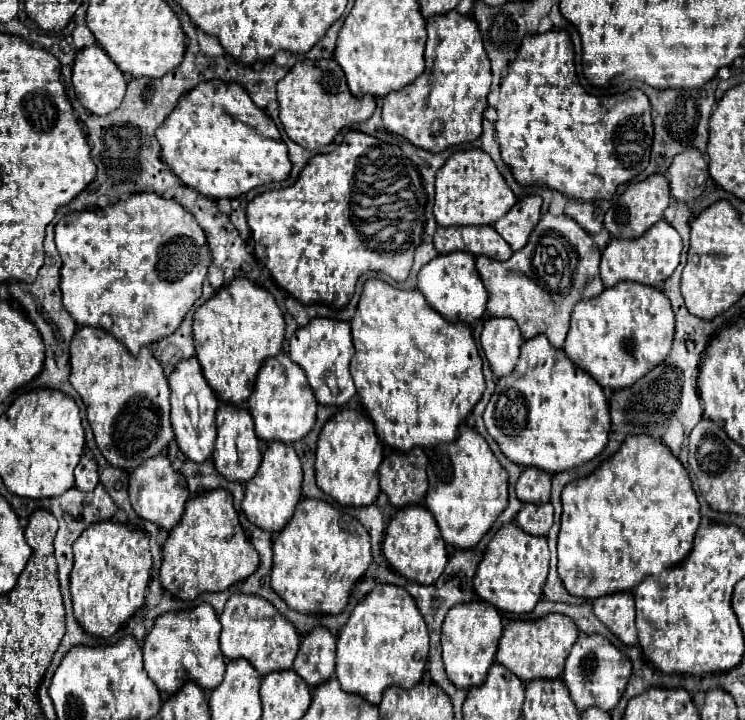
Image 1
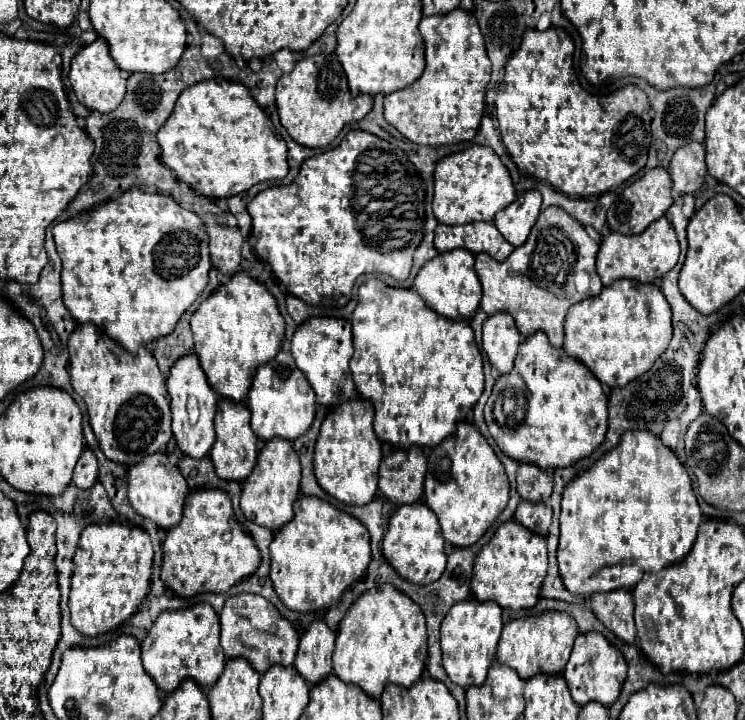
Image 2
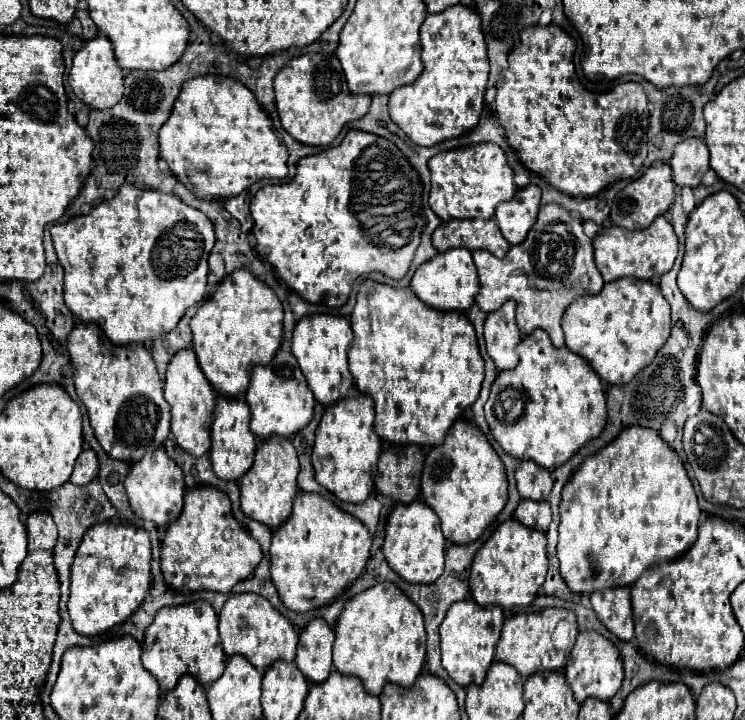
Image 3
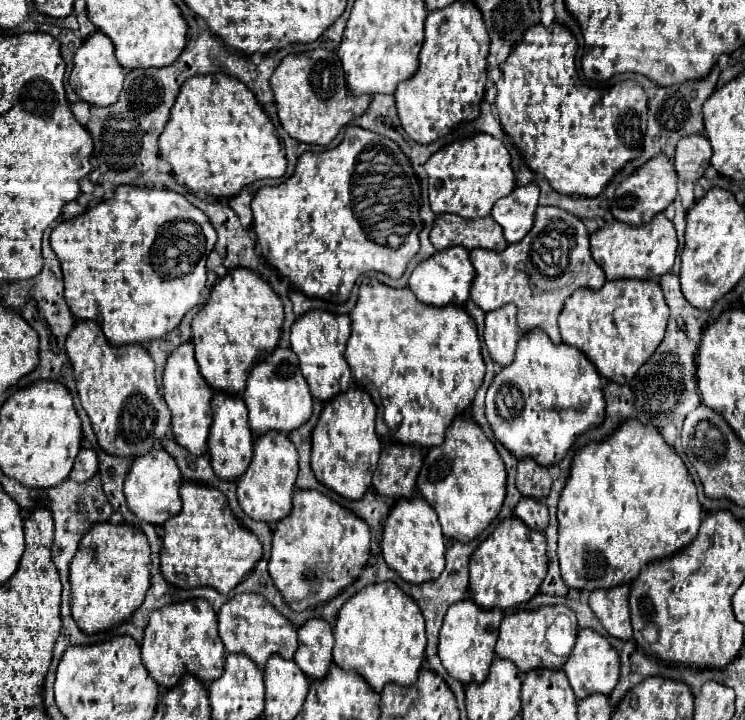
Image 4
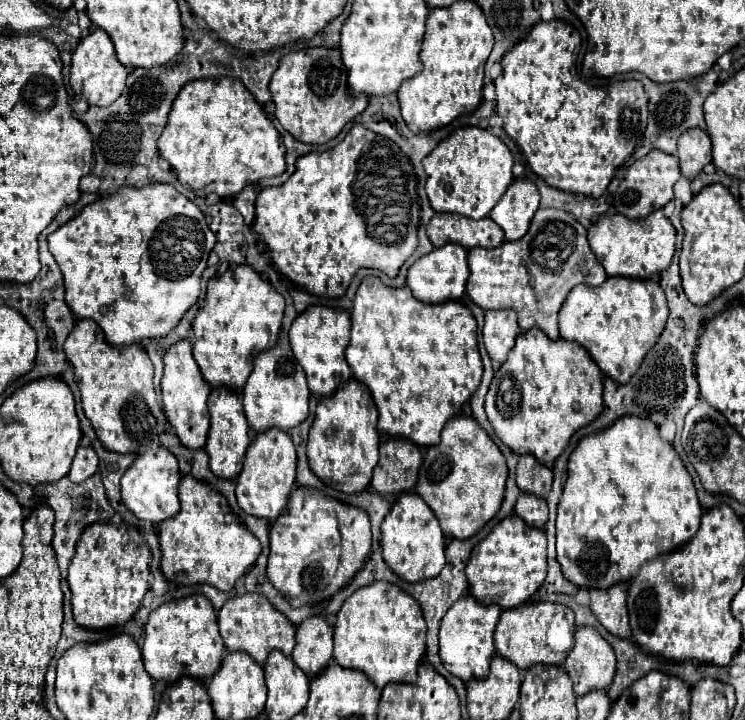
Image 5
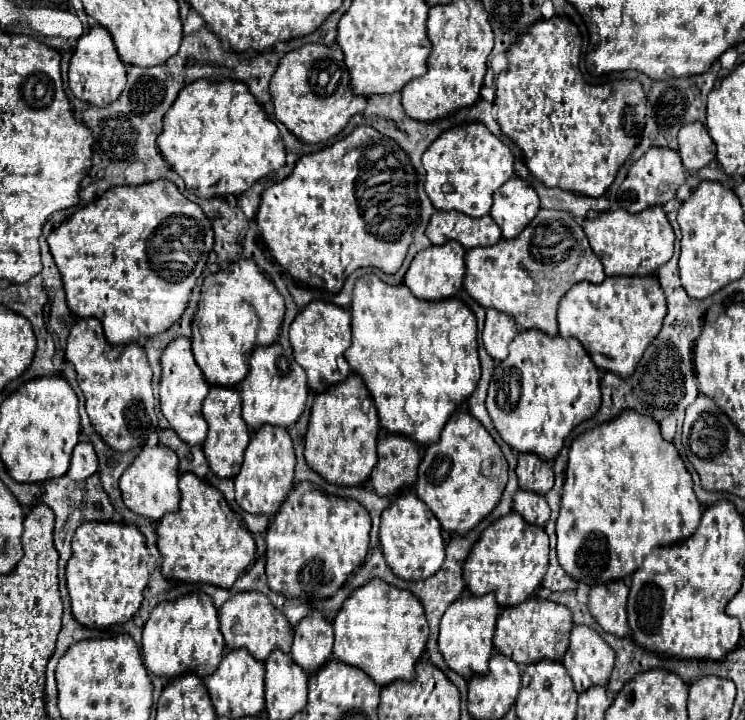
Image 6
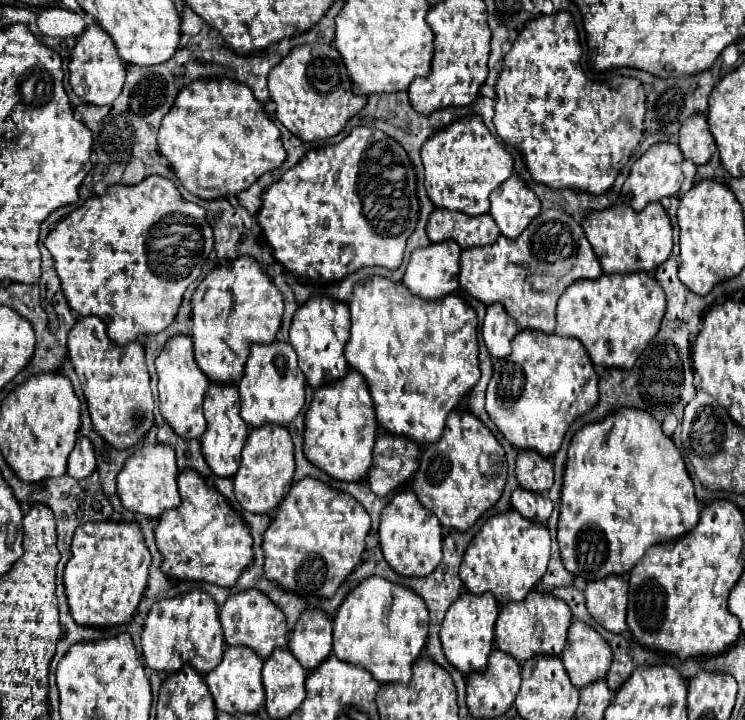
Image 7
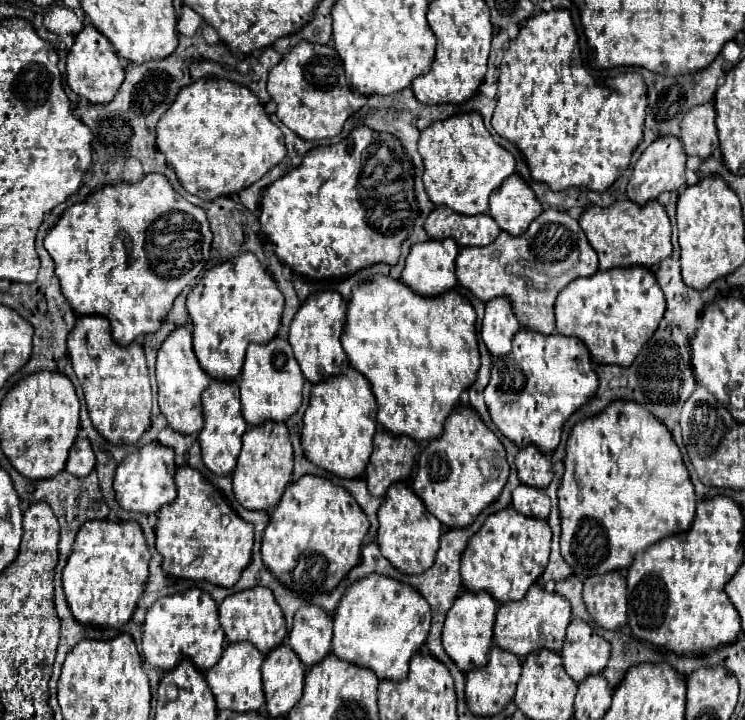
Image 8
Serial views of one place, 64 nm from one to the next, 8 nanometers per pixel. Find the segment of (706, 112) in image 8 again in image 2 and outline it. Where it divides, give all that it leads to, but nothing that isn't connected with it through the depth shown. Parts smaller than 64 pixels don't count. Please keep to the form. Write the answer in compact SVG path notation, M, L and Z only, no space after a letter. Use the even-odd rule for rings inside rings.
M690 142L674 152L670 162L670 176L676 192L696 194L702 188L706 174L706 150L700 142Z

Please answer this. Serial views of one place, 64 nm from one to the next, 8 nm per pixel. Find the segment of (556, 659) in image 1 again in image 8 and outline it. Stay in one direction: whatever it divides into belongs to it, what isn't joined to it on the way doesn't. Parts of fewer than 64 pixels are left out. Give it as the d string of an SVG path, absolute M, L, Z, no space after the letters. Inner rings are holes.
M532 584L522 600L500 604L494 624L494 644L520 658L538 648L560 652L570 620L570 602L566 598L558 596L556 592L546 592L540 584Z

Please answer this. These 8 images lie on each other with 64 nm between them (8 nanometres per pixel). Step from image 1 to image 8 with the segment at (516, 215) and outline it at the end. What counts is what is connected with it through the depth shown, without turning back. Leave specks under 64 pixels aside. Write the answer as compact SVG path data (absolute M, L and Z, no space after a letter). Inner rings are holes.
M518 174L506 178L502 186L490 194L490 216L496 220L500 230L512 236L524 234L540 212L542 204Z

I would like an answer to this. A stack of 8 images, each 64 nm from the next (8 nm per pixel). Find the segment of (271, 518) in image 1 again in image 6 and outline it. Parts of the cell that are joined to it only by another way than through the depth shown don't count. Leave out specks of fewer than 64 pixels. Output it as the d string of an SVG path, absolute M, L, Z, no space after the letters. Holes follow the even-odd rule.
M264 424L264 428L256 430L246 452L244 462L234 478L236 484L236 502L250 514L266 514L272 516L278 512L280 504L286 500L290 488L294 486L294 446L292 438L286 432L286 428L274 428L270 424Z

